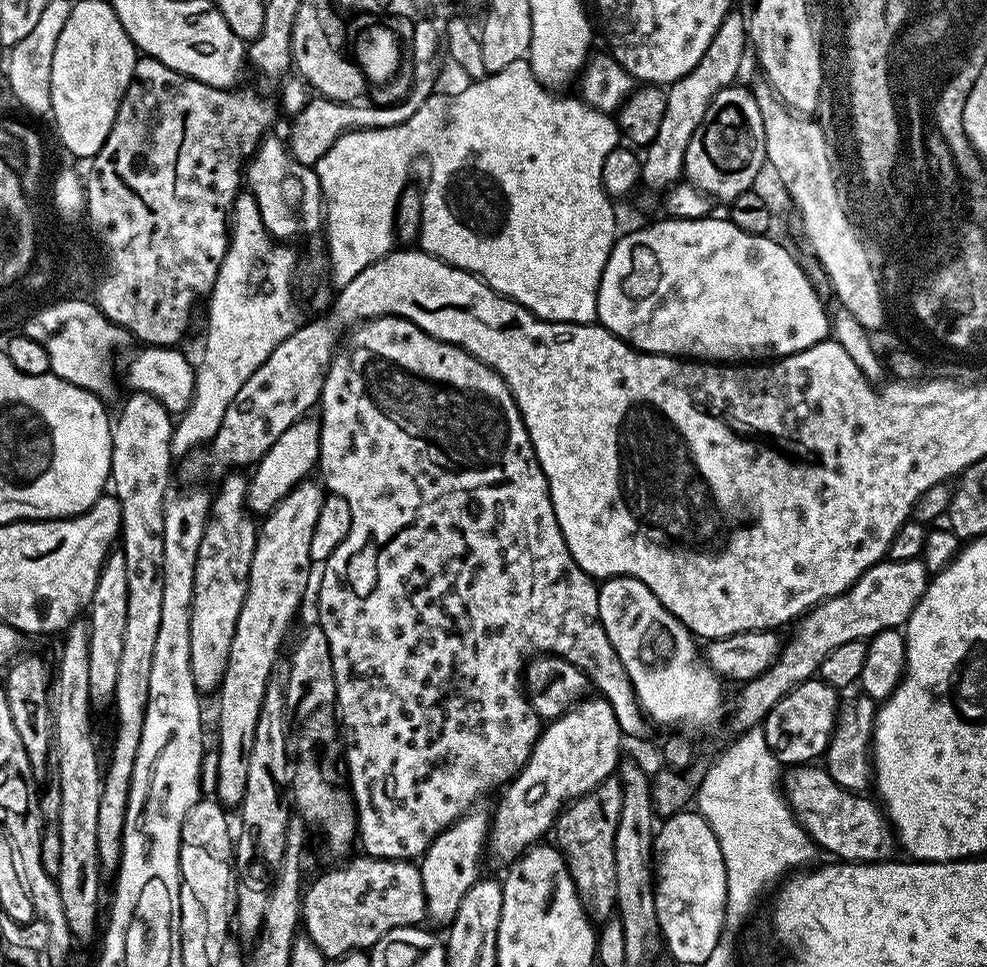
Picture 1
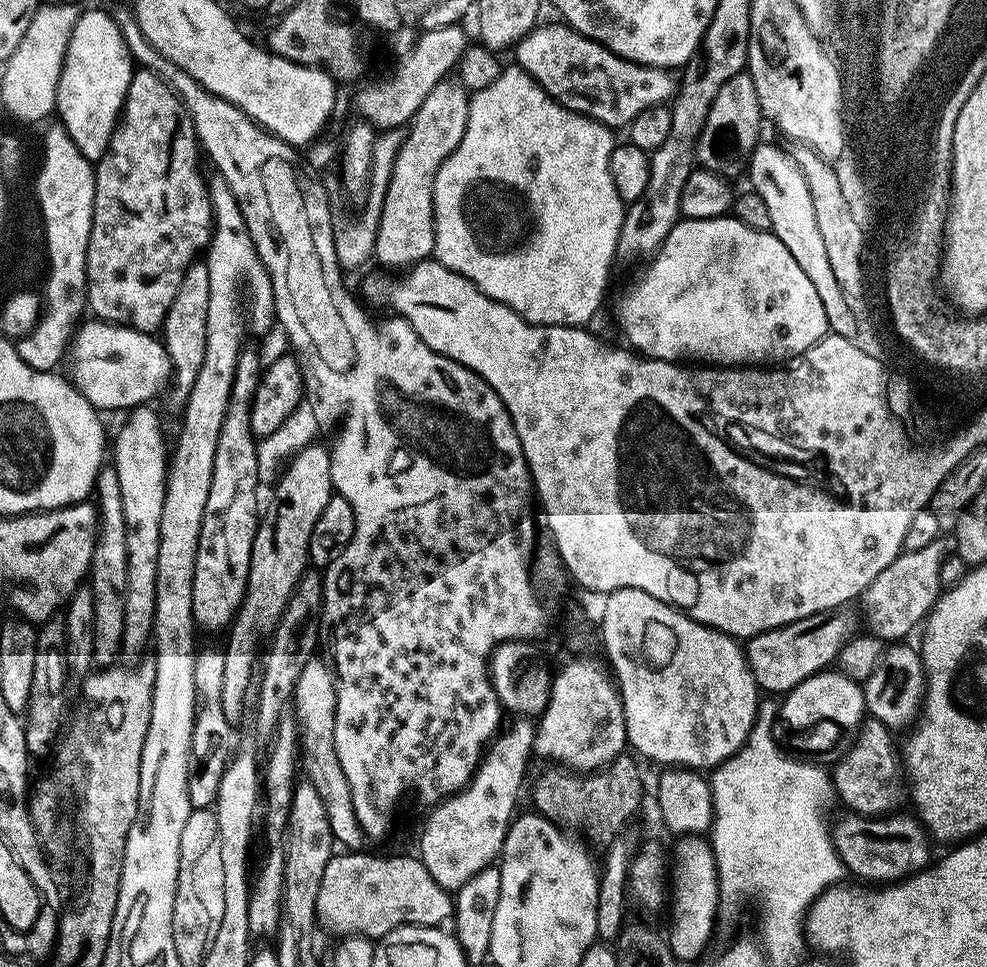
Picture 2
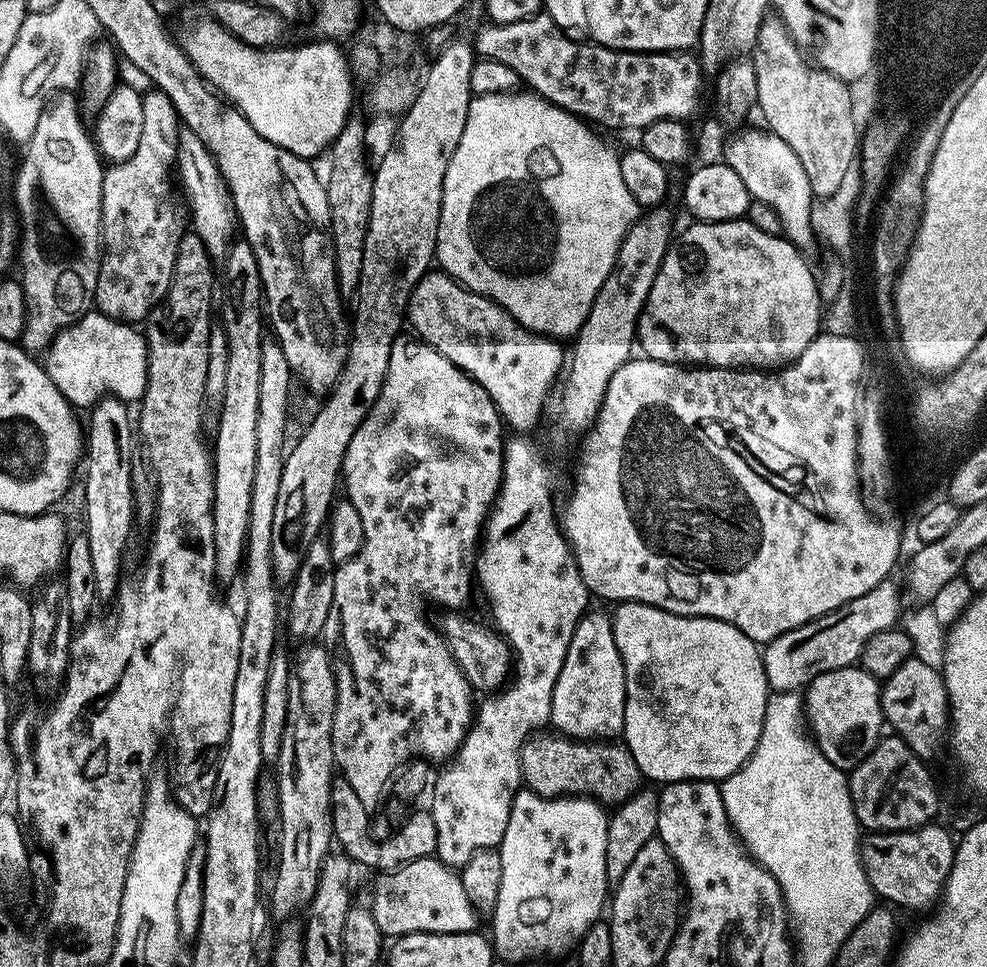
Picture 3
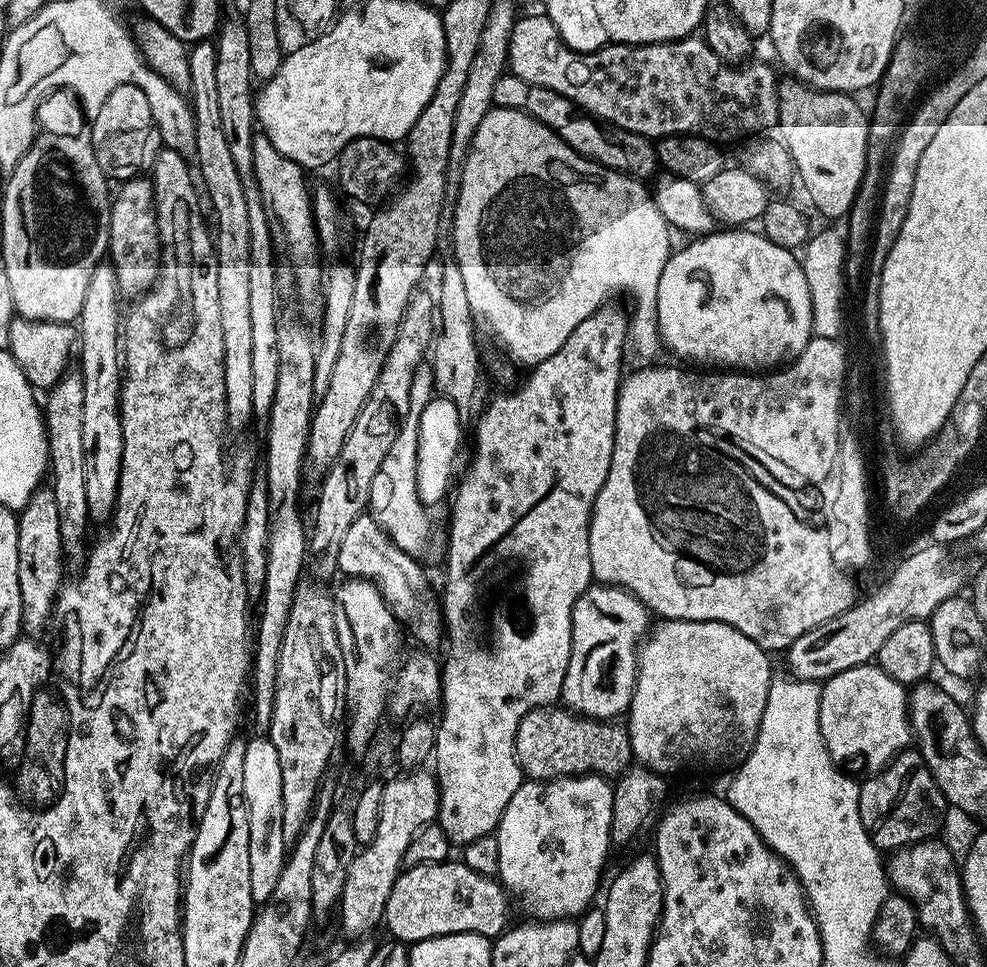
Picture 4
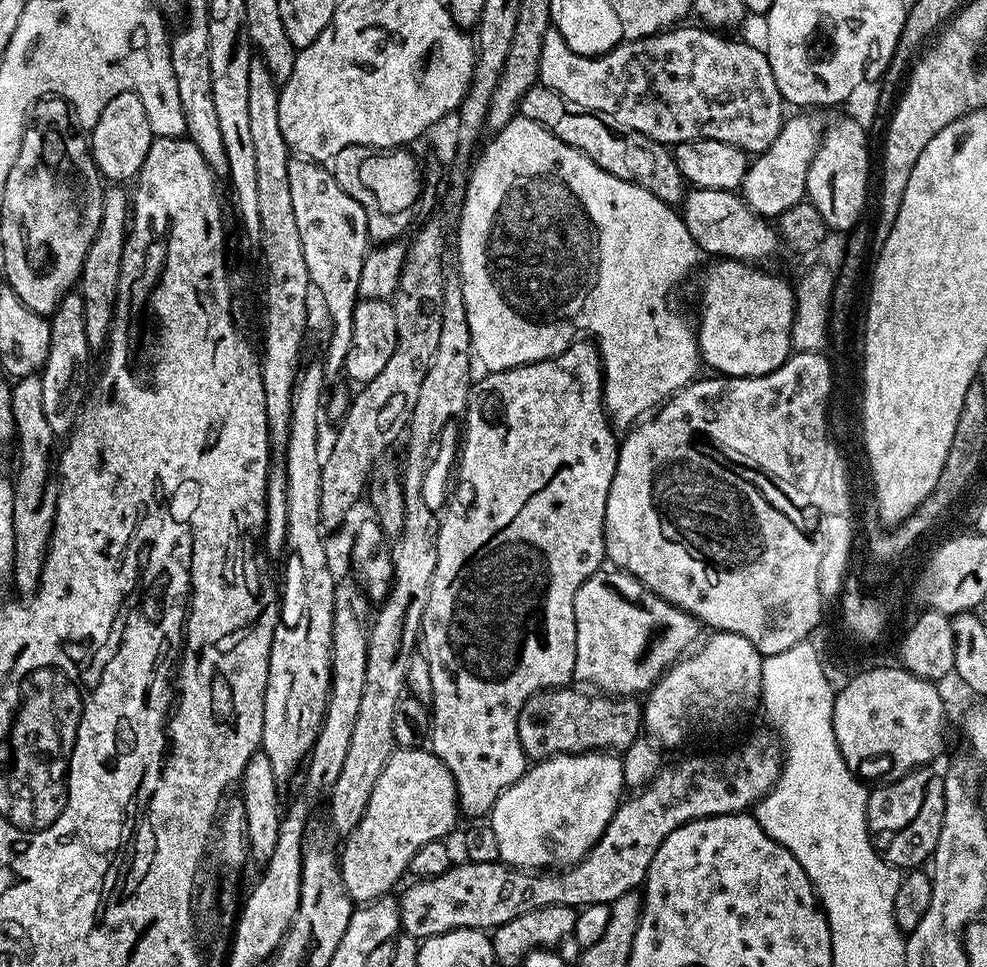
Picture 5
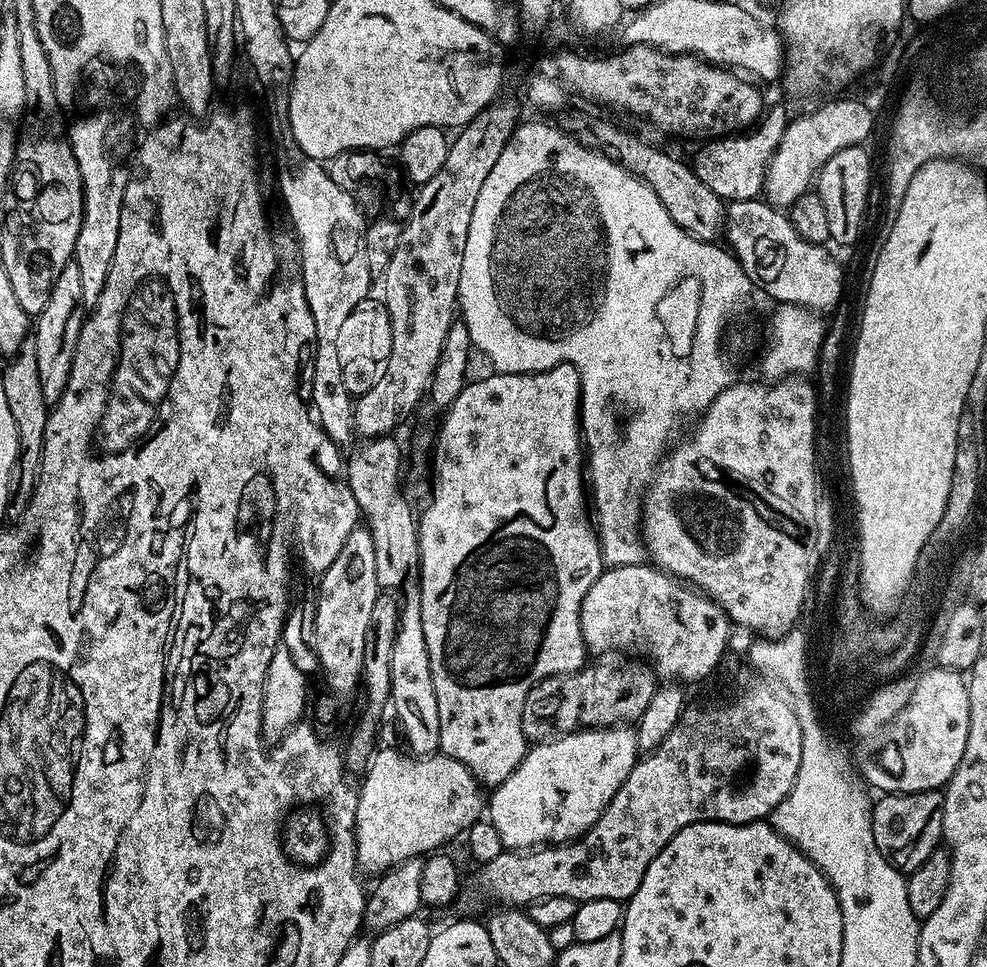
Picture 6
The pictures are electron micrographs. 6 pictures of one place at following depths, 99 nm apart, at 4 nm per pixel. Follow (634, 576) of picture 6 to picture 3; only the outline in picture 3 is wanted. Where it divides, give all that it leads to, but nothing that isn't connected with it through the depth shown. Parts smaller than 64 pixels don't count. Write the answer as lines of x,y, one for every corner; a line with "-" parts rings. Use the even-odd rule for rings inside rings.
589,610
576,624
566,650
566,662
562,662
562,674
554,682
551,727
573,740
612,740
624,731
625,706
626,678
618,646
614,646
611,615

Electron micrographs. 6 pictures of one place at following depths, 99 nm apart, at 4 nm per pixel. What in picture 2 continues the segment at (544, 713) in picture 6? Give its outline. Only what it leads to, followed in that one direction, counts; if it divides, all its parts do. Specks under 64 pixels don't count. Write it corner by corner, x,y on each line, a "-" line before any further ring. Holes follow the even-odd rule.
621,754
615,756
606,767
587,774
559,766
545,767
548,769
538,773
532,784
535,811
561,828
579,834
589,845
607,846
631,821
628,819
640,811
643,798
642,768
636,763
633,755

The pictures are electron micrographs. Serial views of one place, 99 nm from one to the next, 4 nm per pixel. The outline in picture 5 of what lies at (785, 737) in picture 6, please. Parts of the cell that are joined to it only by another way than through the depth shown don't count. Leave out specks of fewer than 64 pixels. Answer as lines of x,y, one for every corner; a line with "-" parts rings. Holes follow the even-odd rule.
771,731
768,732
758,733
741,751
714,756
688,756
685,760
674,761
673,764
665,763
649,784
629,795
621,803
610,818
602,838
598,838
596,845
581,858
579,864
573,864
563,870
521,870
509,867
503,862
463,862
464,864
457,863
447,868
434,878
412,882
412,885
398,896
401,929
407,935
417,938
441,936
443,932
453,932
455,928
493,930
519,915
526,914
527,911
552,905
564,905
575,910
583,908
585,904
610,905
627,892
637,891
648,876
650,862
654,862
658,846
662,846
662,842
666,842
666,838
674,830
678,830
678,826
707,816
748,812
775,786
782,767
782,744

